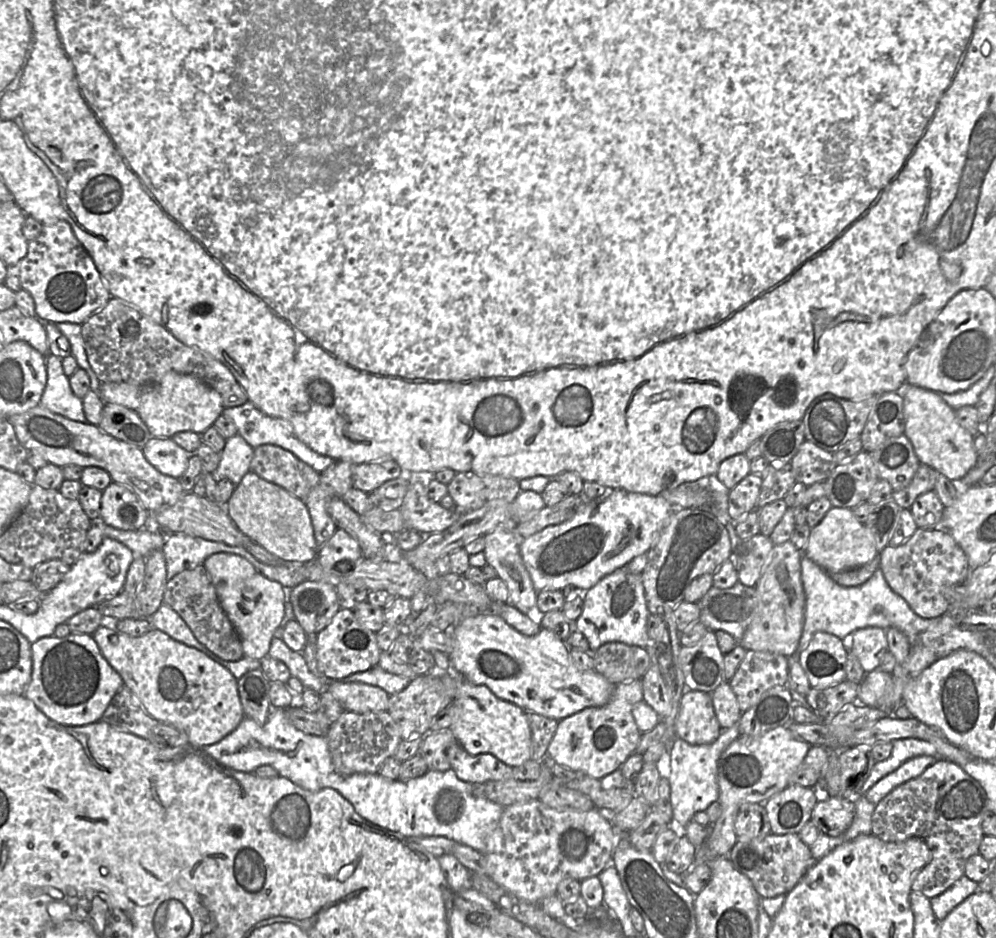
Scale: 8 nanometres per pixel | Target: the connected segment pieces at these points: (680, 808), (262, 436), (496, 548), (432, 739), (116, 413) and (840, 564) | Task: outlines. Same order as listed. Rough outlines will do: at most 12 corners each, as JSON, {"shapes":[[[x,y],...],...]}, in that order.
{"shapes":[[[739,724],[710,744],[675,738],[669,784],[674,825],[719,800],[718,762]],[[250,400],[224,408],[253,448],[290,451],[318,473],[335,461],[297,438],[288,422]],[[514,521],[486,534],[483,550],[521,613],[537,605]],[[449,728],[423,737],[418,754],[429,770],[451,769],[448,749],[457,742]],[[104,404],[98,427],[140,449],[153,437],[134,410]],[[832,507],[802,553],[827,573],[879,556],[852,509]]]}

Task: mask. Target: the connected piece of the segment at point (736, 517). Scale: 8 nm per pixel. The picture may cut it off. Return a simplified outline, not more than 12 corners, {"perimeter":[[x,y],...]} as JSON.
{"perimeter":[[749,473],[729,491],[739,521],[756,509],[762,477]]}

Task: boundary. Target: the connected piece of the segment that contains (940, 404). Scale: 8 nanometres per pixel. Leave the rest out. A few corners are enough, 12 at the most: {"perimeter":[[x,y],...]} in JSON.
{"perimeter":[[911,385],[904,435],[920,463],[960,481],[974,438],[937,392]]}

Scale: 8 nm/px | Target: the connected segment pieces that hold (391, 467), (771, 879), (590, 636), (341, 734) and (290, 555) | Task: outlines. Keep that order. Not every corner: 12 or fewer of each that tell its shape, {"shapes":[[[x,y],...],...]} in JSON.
{"shapes":[[[395,461],[353,466],[352,486],[370,493],[403,473]],[[798,834],[738,840],[727,857],[762,899],[816,862]],[[620,567],[584,594],[590,652],[649,645],[641,574]],[[344,711],[327,739],[342,776],[378,773],[401,742],[387,711]],[[252,470],[226,511],[279,558],[316,559],[305,503]]]}

